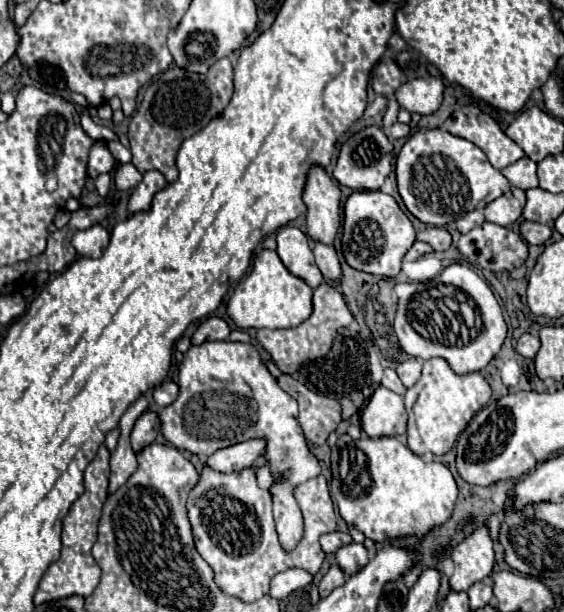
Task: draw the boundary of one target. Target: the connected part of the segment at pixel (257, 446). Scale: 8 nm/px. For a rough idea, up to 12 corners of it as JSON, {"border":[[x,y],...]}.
{"border":[[248,439],[208,457],[222,473],[250,467],[266,439]]}

